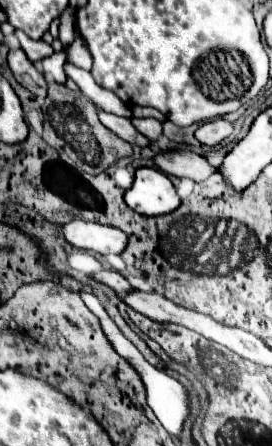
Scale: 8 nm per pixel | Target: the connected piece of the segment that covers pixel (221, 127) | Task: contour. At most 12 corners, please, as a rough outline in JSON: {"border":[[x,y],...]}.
{"border":[[223,118],[205,122],[195,138],[205,146],[217,146],[233,132]]}

